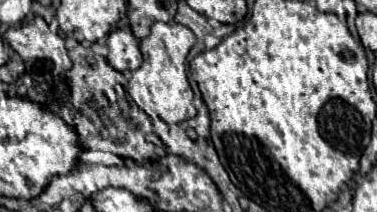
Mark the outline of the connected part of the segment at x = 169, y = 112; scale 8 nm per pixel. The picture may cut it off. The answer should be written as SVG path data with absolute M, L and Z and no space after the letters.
M155 22L151 26L151 34L141 40L143 64L135 72L131 72L129 94L135 104L149 116L151 112L155 112L163 122L177 124L197 114L193 106L193 90L189 86L185 68L187 54L195 42L195 34L187 26L181 26L177 22Z

